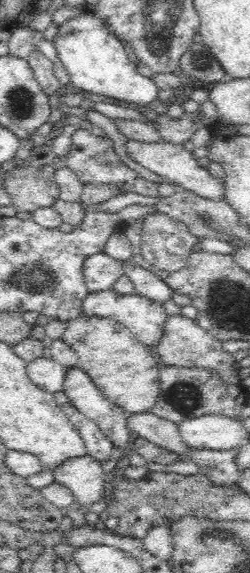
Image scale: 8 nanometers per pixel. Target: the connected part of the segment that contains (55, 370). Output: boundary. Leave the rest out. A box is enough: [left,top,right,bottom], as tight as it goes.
[26,358,66,394]

